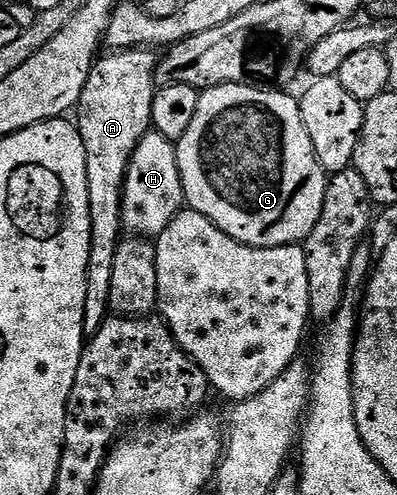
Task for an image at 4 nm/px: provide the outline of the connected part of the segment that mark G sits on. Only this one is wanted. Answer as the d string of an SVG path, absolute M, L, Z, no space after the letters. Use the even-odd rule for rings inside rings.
M250 84L205 89L186 135L175 146L187 208L210 219L230 239L255 249L269 249L299 245L314 231L314 223L322 215L329 174L318 163L314 143L302 123L299 100L288 91Z

